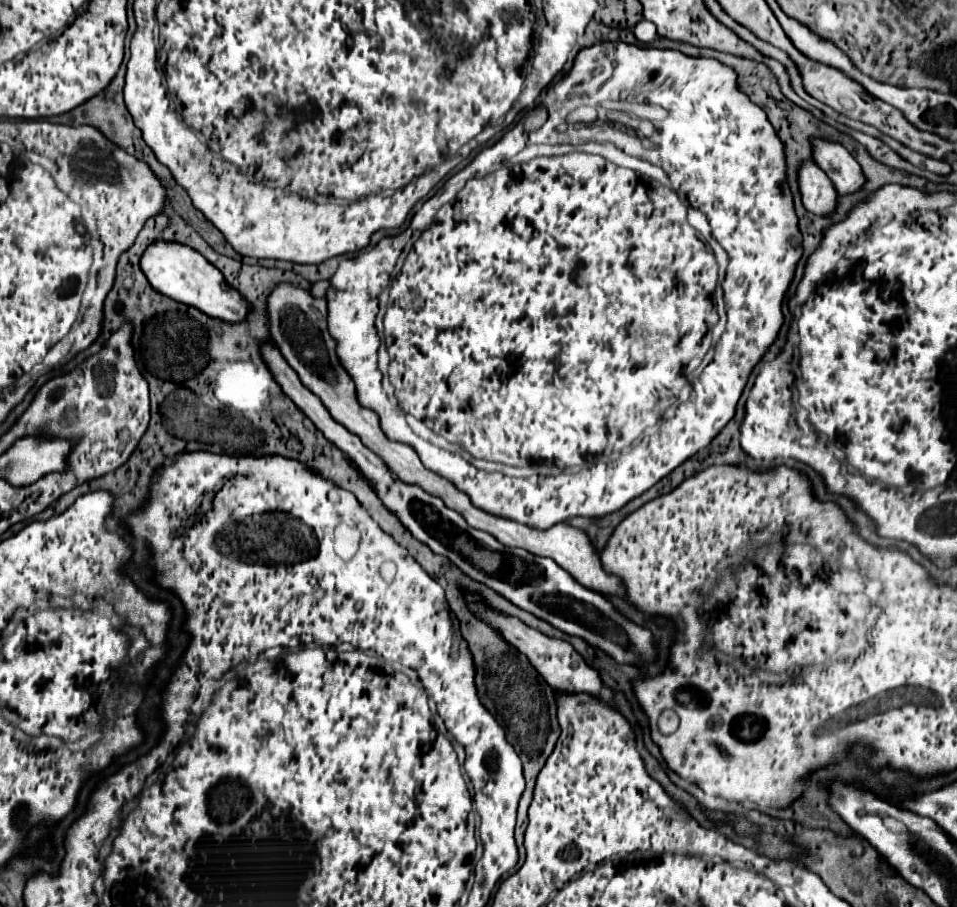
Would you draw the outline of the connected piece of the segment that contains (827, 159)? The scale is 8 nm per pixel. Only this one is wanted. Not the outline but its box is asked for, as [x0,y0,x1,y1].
[813,137,863,195]

